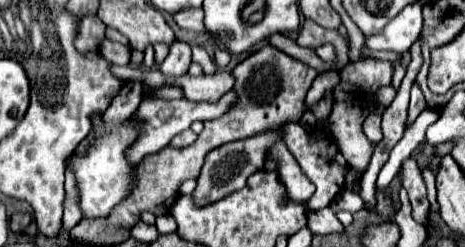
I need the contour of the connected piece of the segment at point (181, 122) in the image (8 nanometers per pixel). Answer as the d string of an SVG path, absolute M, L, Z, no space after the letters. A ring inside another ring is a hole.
M230 90L228 94L222 96L222 100L218 104L198 104L198 102L190 102L186 98L182 100L154 100L154 98L144 98L140 108L134 112L134 118L140 118L142 124L142 134L138 138L138 142L128 150L128 158L130 162L138 164L140 158L144 158L146 154L154 154L154 152L160 152L162 148L166 148L170 144L170 140L188 130L192 126L192 122L204 122L204 120L210 120L210 118L218 118L222 112L226 112L230 108L230 102L234 102L234 92Z

